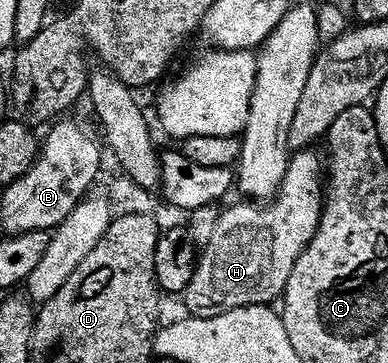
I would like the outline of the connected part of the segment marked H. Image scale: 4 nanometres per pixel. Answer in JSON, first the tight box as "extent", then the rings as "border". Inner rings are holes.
{"extent":[182,148,326,318],"border":[[[309,148],[291,155],[280,190],[267,204],[232,206],[221,213],[214,236],[199,251],[196,271],[182,295],[184,306],[188,309],[185,311],[191,317],[213,318],[238,308],[266,306],[275,303],[275,298],[277,301],[283,295],[298,260],[304,255],[304,249],[311,244],[320,226],[320,217],[324,214],[326,166],[321,155],[319,158],[314,151],[315,149]]]}

